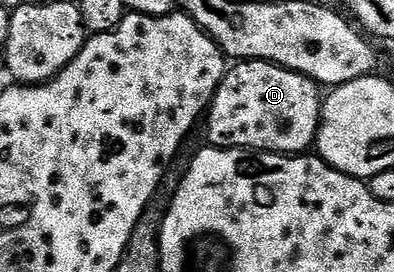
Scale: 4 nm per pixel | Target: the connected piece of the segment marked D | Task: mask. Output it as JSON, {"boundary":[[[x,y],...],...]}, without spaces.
{"boundary":[[[243,60],[234,63],[225,73],[221,85],[207,109],[208,143],[215,148],[247,148],[254,152],[305,154],[314,147],[317,127],[321,124],[322,89],[309,76],[269,64],[266,60]]]}

